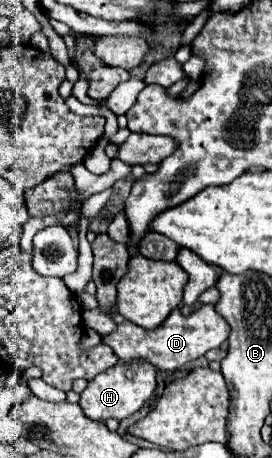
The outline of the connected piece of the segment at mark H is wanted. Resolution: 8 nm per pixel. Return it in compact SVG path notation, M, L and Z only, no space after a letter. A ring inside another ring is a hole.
M134 364L134 376L128 378L126 376L126 366L112 366L106 372L98 374L94 380L88 382L86 390L80 394L80 406L84 410L84 414L92 420L108 420L108 418L116 418L116 420L124 420L128 416L132 416L134 412L138 412L148 398L154 394L156 388L156 370L152 364Z

